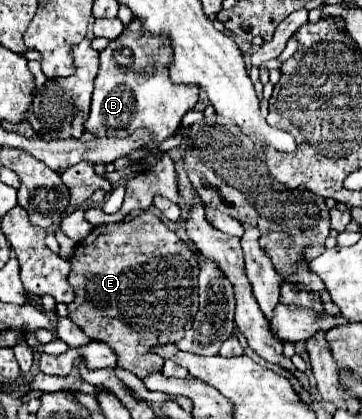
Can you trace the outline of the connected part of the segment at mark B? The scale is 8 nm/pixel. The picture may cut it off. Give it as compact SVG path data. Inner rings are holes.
M132 19L122 35L108 43L100 53L100 73L94 81L92 109L86 121L86 131L94 137L126 137L138 127L146 127L156 135L156 145L172 137L180 127L182 117L198 101L196 85L174 85L168 75L168 59L172 47L160 35L148 35L140 27L140 19Z

